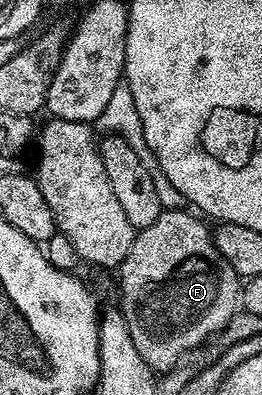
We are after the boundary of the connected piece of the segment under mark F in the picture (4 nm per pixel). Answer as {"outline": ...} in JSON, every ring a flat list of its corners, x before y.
{"outline":[[188,209,161,210,154,225,146,225,137,230,134,245,130,245,126,261,118,268,119,310,124,312,130,337,138,348,138,353,142,353,142,361,149,363,157,373,171,371,184,355,204,344,214,333,218,333,222,325,226,325,226,321,230,321,230,317,238,310,242,280,230,261,226,261,226,257,218,253,213,239,213,228,208,228,207,225,209,226,199,214]]}

